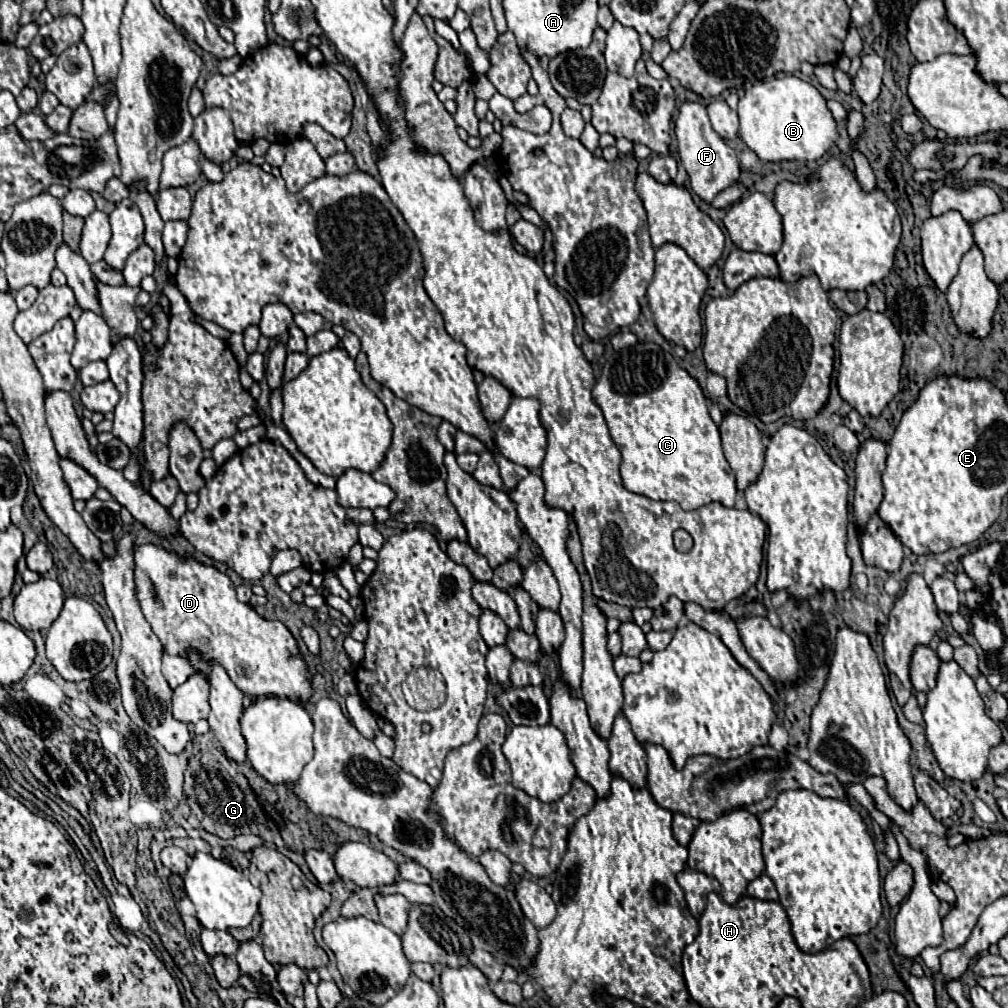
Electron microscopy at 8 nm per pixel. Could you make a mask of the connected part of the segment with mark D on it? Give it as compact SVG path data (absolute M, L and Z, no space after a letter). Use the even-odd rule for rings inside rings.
M154 543L138 545L134 551L134 561L136 561L134 583L136 583L136 597L140 609L168 655L188 657L188 651L194 649L202 659L222 665L228 671L234 685L248 697L258 699L266 695L278 695L278 697L298 699L304 707L310 705L314 693L312 673L308 671L308 665L300 655L294 635L286 629L284 623L274 619L264 619L254 611L254 607L238 601L234 583L226 573L218 571L212 565L204 565L188 555L172 553Z

